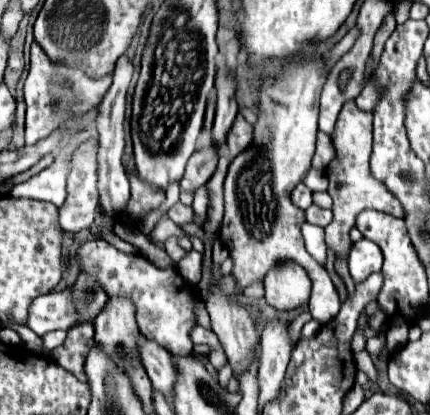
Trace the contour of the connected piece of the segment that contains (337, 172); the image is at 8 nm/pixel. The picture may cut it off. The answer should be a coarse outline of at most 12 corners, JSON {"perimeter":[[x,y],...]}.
{"perimeter":[[354,100],[331,132],[327,166],[333,260],[347,260],[349,230],[365,210],[403,216],[369,172],[371,112]]}

